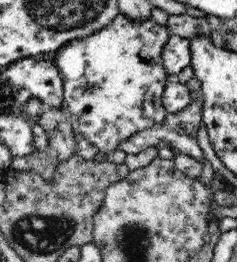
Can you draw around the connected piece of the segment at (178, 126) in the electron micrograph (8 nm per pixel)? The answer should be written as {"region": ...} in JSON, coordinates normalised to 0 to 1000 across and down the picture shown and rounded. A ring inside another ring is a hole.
{"region":[[[827,355],[793,412],[751,435],[700,435],[700,458],[675,481],[570,504],[498,542],[494,565],[540,588],[582,588],[633,557],[709,557],[848,618],[852,573],[827,546],[852,481],[848,397],[840,355]]]}

